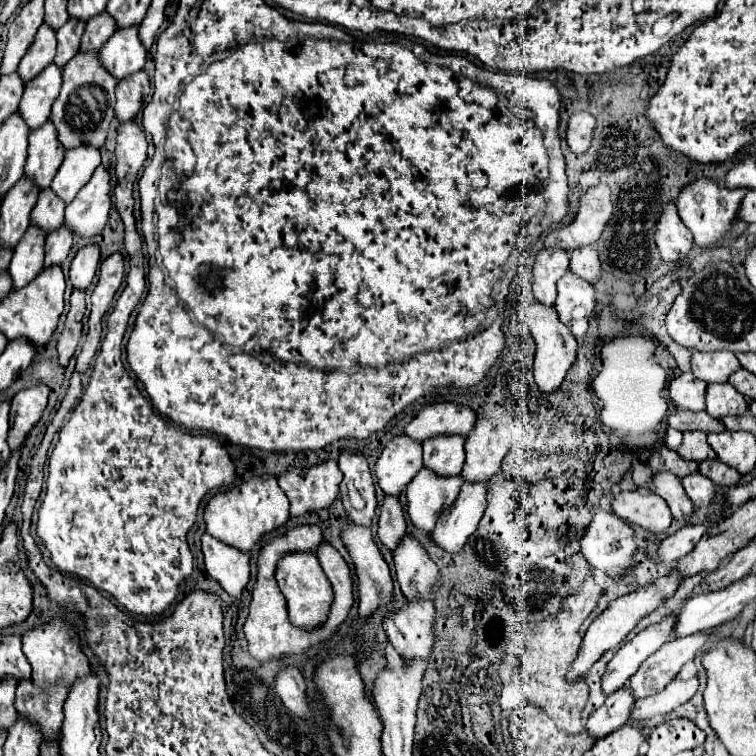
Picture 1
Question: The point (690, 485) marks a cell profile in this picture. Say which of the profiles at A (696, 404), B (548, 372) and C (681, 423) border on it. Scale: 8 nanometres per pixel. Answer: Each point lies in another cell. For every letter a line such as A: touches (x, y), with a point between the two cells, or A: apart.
A: apart
B: apart
C: apart

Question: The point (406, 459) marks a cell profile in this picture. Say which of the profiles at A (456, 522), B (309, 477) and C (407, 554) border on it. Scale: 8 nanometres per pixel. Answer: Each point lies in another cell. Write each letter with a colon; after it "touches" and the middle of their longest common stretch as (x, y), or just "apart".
A: apart
B: apart
C: apart

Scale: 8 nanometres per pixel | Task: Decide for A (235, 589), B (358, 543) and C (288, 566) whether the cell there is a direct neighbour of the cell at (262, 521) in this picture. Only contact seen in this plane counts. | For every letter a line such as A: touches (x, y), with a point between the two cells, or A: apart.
A: touches (226, 542)
B: apart
C: apart

